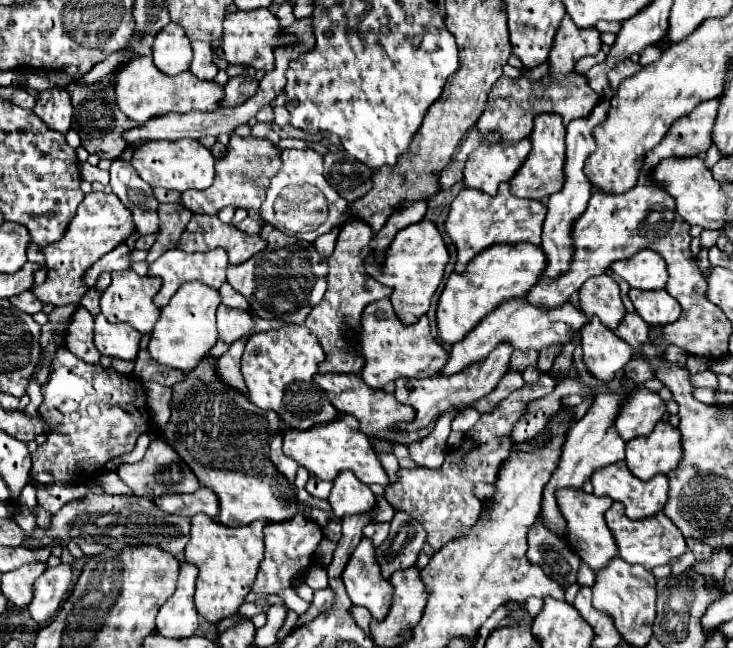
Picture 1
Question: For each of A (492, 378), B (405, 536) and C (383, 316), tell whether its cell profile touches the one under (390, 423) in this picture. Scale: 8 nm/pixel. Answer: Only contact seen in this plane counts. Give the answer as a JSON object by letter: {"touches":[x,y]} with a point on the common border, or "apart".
{"A":{"touches":[407,405]},"B":"apart","C":{"touches":[368,384]}}

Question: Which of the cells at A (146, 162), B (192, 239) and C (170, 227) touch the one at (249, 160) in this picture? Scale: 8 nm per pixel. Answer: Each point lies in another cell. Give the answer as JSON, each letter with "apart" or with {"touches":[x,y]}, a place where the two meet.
{"A":{"touches":[204,188]},"B":{"touches":[205,215]},"C":{"touches":[187,207]}}

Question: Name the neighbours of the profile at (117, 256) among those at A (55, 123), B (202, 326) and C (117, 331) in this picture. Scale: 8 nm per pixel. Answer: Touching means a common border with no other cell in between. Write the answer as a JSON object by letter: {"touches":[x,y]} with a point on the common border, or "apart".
{"A":"apart","B":"apart","C":"apart"}

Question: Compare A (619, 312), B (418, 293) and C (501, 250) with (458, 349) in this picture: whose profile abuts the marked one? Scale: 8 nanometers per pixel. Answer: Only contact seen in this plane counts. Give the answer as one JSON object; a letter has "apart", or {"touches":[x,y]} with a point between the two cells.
{"A":{"touches":[583,312]},"B":"apart","C":{"touches":[486,316]}}

